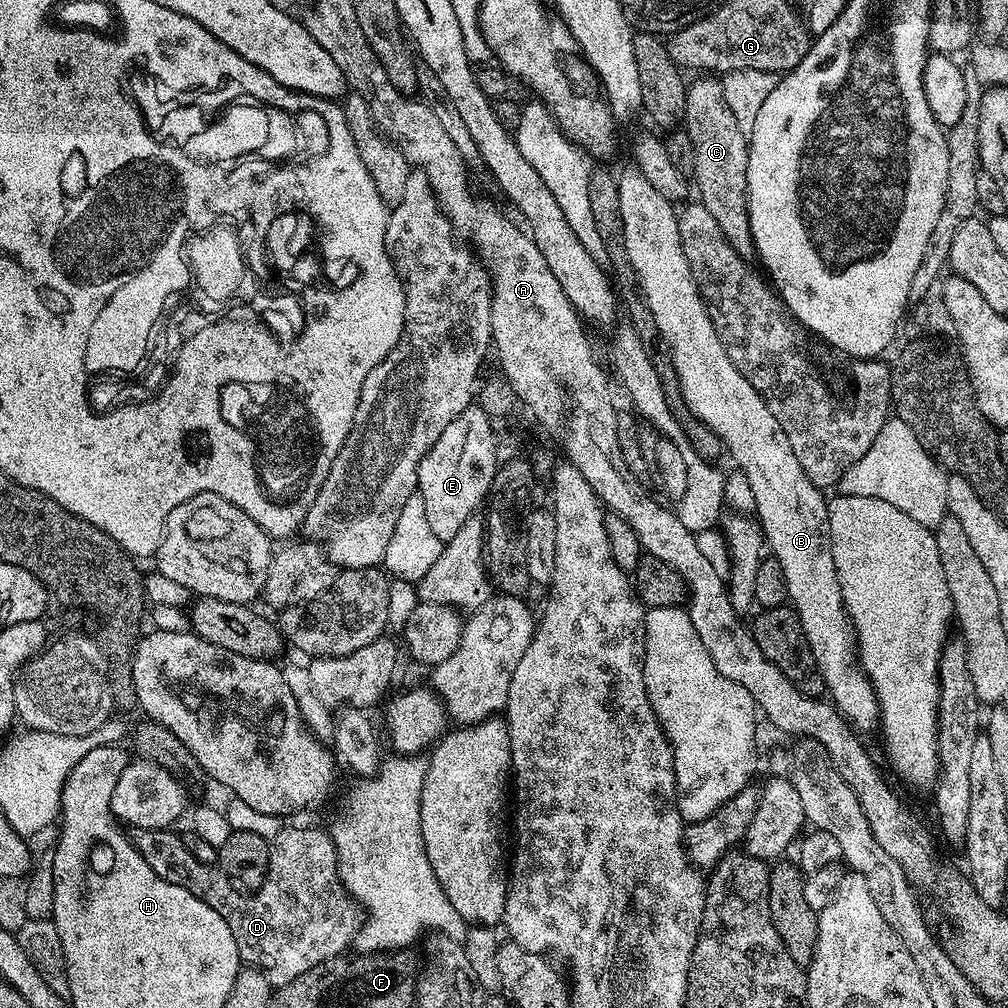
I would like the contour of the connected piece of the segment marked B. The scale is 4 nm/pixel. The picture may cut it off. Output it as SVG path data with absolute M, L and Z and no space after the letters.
M635 167L621 171L618 179L626 254L639 291L650 306L650 314L654 314L663 347L672 358L686 406L718 434L725 453L732 455L732 464L746 476L753 491L755 519L767 547L772 547L771 555L782 566L788 600L800 619L806 642L810 642L831 703L857 733L875 733L880 723L880 703L858 663L856 632L844 608L842 586L838 586L834 566L825 493L802 470L802 462L794 455L786 430L770 414L770 406L766 406L738 366L730 362L730 354L726 354L726 346L722 346L722 338L718 338L718 330L714 330L708 307L696 287L690 262L686 262L673 201L658 194Z

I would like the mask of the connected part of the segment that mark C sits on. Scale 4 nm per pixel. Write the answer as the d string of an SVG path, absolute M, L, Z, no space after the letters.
M704 74L701 80L687 85L686 106L682 121L694 146L694 192L699 203L710 210L714 222L722 230L726 242L734 246L736 253L746 261L756 256L756 246L750 232L748 217L748 191L746 190L746 166L748 165L749 137L740 129L730 106L726 102L723 83L715 75Z

